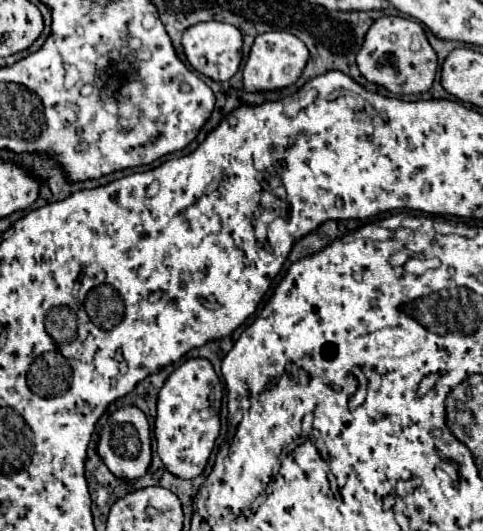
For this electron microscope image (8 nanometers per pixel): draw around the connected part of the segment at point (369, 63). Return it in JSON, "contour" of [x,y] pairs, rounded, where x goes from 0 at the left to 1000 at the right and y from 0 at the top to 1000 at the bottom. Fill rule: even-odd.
{"contour":[[[789,30],[756,64],[752,87],[739,102],[739,124],[747,139],[814,177],[863,177],[892,166],[905,121],[901,94],[892,90],[867,41],[834,30]]]}

